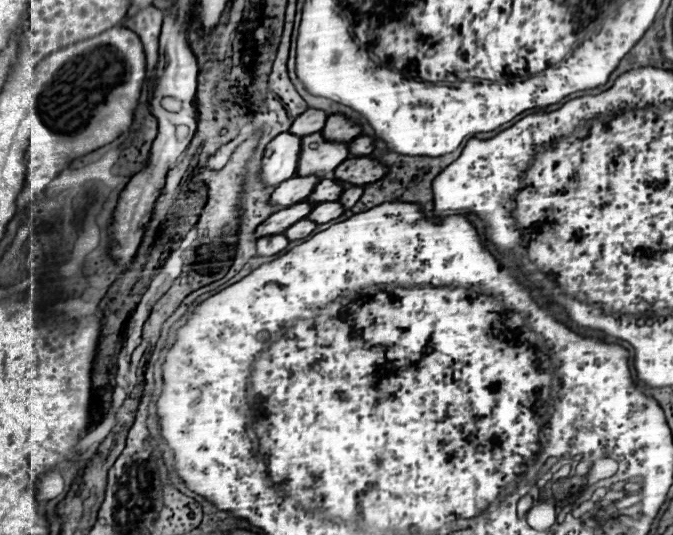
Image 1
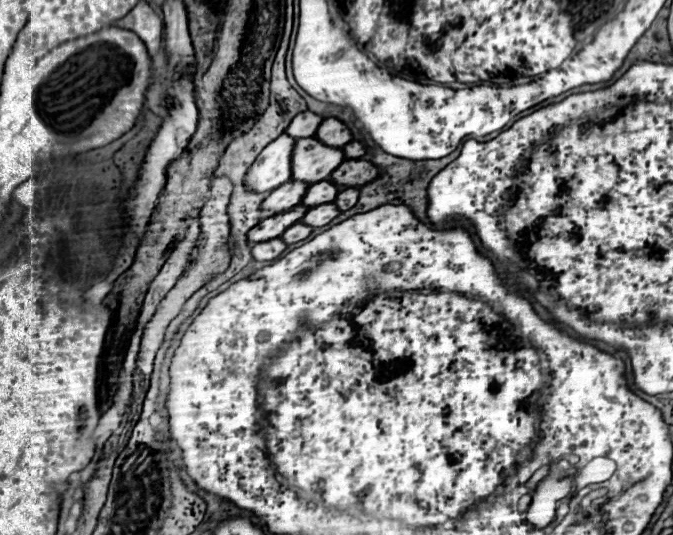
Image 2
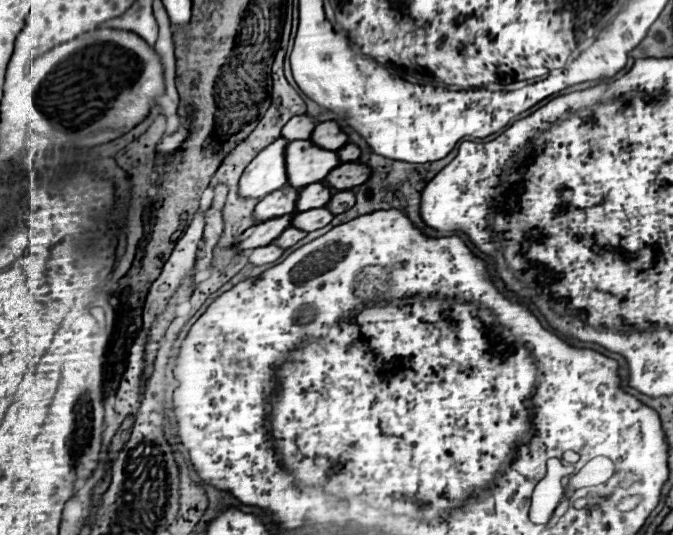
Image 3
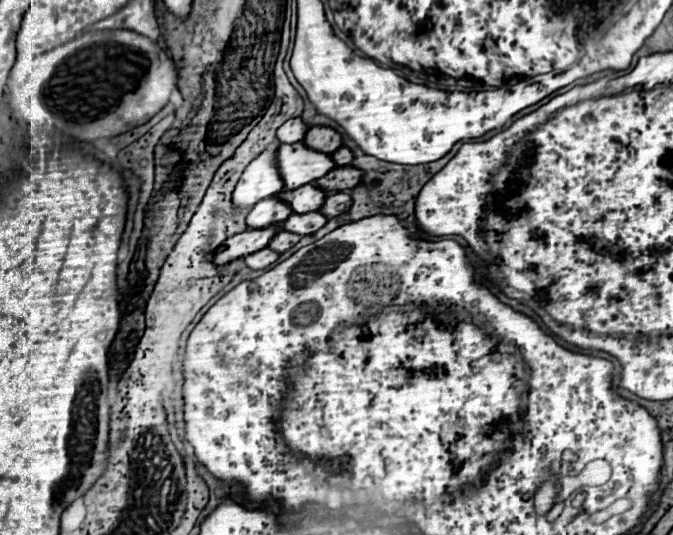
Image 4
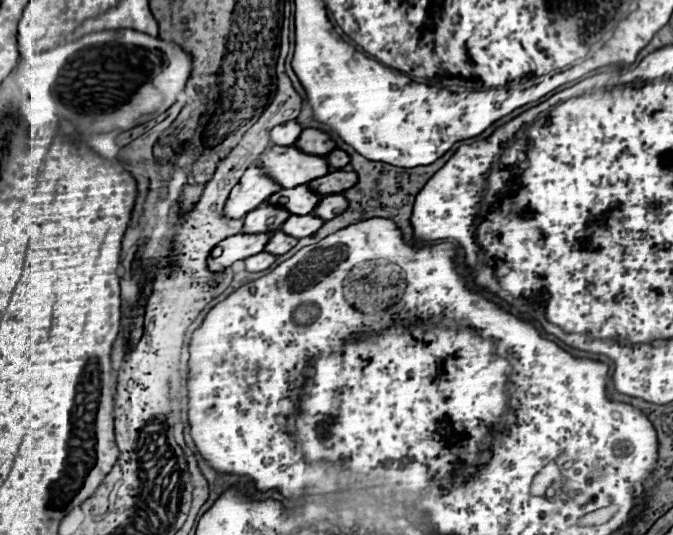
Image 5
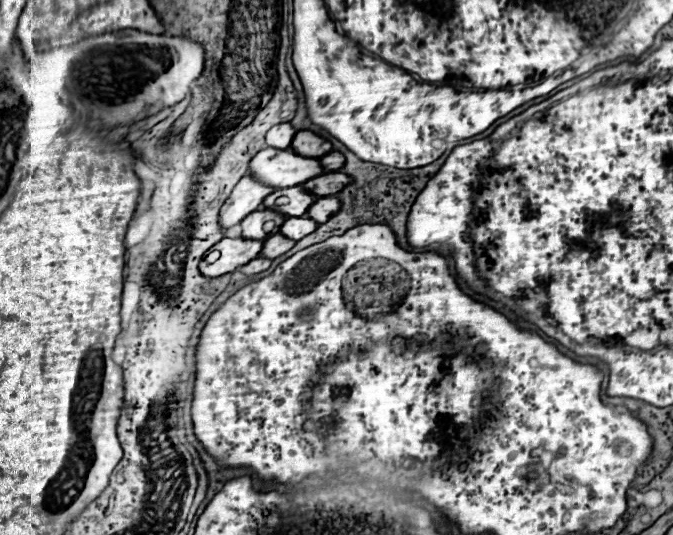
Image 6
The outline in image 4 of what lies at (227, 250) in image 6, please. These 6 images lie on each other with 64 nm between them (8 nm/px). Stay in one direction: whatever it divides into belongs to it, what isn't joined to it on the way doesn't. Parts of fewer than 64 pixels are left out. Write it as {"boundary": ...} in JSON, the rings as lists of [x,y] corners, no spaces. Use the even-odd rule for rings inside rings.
{"boundary":[[[280,224],[270,226],[270,228],[262,228],[262,230],[246,230],[246,232],[240,232],[240,234],[228,238],[224,242],[224,250],[218,256],[214,256],[214,264],[224,266],[232,260],[244,258],[248,254],[254,254],[254,252],[266,248],[268,242],[272,240],[272,236],[276,236],[278,228],[280,228]]]}

